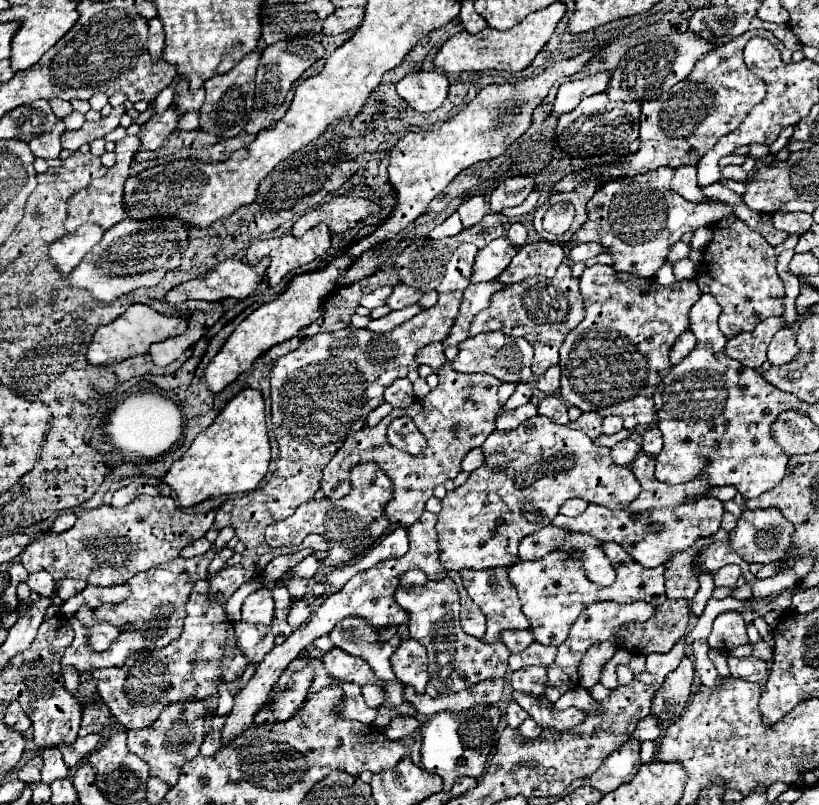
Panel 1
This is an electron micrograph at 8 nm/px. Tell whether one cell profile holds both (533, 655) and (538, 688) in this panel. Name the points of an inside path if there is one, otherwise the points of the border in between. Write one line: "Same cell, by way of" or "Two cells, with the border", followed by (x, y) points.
Two cells, with the border (514, 672), (518, 671), (519, 669), (522, 669), (523, 667), (528, 666), (543, 666), (547, 668)

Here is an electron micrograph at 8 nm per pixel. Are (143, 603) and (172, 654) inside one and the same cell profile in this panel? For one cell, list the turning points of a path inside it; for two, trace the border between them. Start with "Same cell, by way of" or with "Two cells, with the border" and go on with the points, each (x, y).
Two cells, with the border (116, 666), (123, 666), (126, 660), (137, 651), (159, 650), (170, 645), (171, 641), (181, 636), (186, 617), (186, 606), (195, 583)

